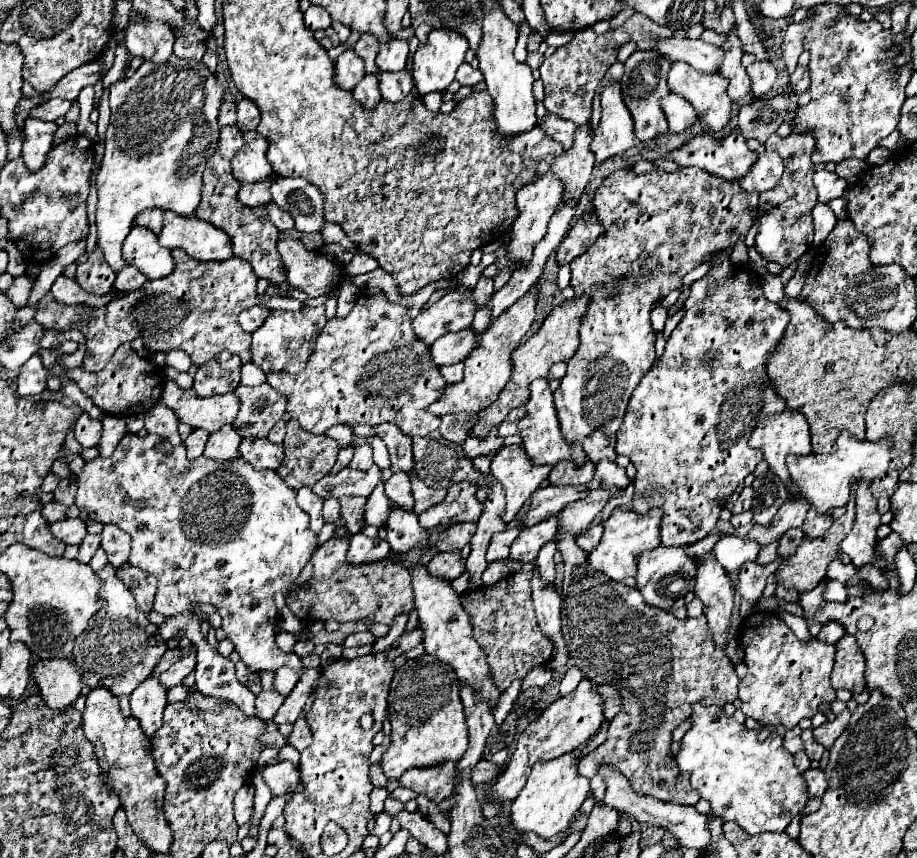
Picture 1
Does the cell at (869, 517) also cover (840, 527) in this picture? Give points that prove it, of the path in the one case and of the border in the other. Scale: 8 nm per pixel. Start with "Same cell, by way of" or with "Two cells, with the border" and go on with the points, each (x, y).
Two cells, with the border (840, 553), (839, 544), (842, 542), (844, 535), (847, 535), (848, 531), (851, 531), (852, 523), (854, 523), (855, 521), (856, 504), (853, 492)

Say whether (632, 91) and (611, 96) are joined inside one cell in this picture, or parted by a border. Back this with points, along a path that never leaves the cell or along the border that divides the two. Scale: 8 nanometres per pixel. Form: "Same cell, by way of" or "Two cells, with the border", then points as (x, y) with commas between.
Two cells, with the border (620, 83), (623, 100), (633, 117), (635, 134), (640, 141)

